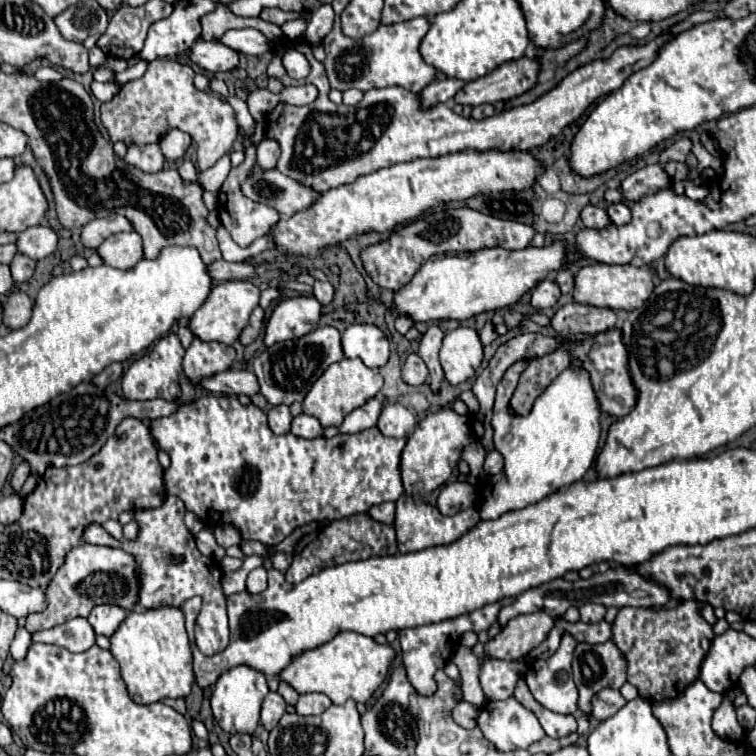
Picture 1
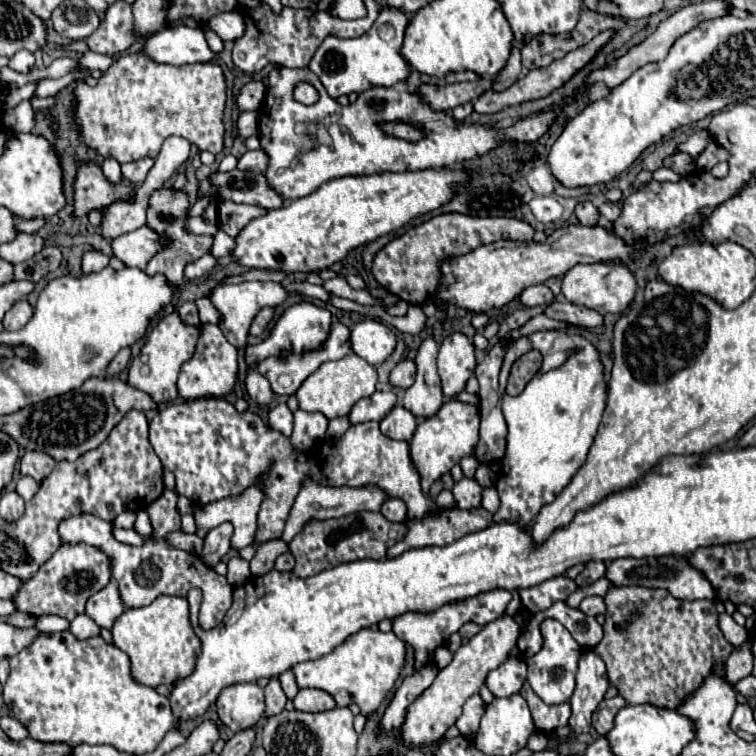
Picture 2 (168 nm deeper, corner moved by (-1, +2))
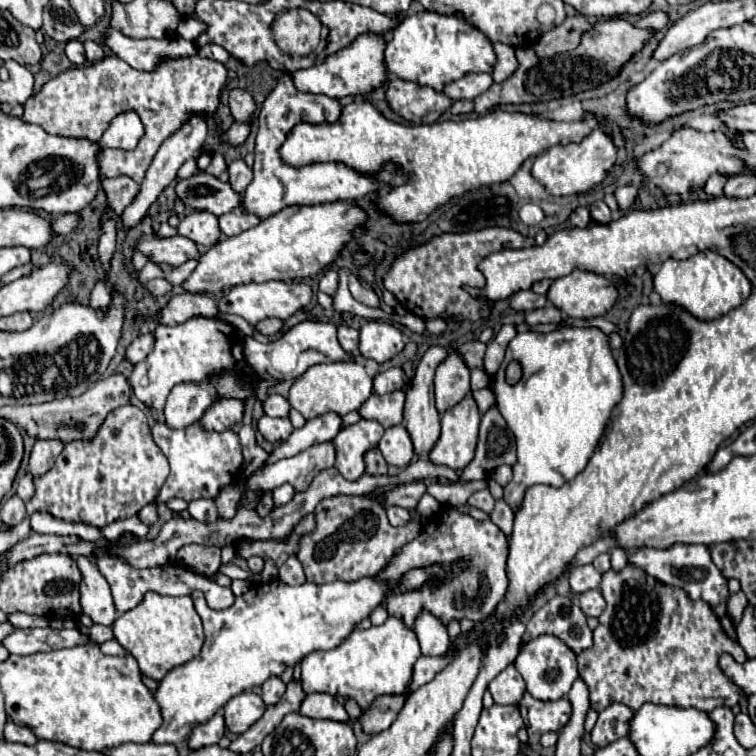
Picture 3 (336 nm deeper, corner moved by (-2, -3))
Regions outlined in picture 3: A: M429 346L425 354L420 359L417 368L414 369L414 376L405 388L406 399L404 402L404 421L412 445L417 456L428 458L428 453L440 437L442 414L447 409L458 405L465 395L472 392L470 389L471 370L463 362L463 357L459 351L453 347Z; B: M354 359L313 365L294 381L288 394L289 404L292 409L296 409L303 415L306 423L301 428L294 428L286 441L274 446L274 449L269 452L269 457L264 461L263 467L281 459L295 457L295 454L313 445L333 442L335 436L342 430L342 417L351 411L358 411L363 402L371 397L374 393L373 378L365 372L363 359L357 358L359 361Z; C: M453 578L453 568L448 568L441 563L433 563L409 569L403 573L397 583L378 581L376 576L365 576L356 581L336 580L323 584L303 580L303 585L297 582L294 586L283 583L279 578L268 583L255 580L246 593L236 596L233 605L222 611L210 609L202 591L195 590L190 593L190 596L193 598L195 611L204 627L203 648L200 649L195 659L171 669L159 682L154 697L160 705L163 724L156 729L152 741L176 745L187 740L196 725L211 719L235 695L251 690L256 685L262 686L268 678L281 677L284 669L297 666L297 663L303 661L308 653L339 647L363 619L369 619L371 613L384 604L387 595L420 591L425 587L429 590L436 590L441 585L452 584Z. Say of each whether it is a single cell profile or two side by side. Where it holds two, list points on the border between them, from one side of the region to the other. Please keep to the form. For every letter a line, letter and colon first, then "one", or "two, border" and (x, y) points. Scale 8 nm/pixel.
A: two, border (449, 347), (444, 359), (436, 367), (433, 378), (434, 403), (436, 409), (441, 414)
B: two, border (341, 417), (334, 412), (326, 412), (306, 420)
C: one

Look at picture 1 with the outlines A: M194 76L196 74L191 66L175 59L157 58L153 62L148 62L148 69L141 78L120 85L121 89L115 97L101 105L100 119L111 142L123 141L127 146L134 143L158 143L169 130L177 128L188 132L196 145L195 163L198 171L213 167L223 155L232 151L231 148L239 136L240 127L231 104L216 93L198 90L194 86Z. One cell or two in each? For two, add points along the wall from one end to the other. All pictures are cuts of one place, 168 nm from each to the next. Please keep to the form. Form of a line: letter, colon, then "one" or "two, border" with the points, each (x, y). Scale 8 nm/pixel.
A: one

